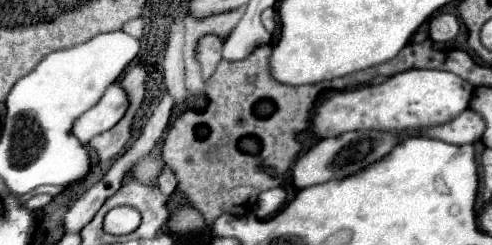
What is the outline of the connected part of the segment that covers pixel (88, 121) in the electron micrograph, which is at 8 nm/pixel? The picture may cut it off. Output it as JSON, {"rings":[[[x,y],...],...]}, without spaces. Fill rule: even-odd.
{"rings":[[[113,82],[107,88],[105,96],[75,122],[73,134],[79,138],[79,142],[89,144],[89,140],[95,134],[113,128],[125,116],[127,108],[129,108],[127,92],[119,82]]]}

